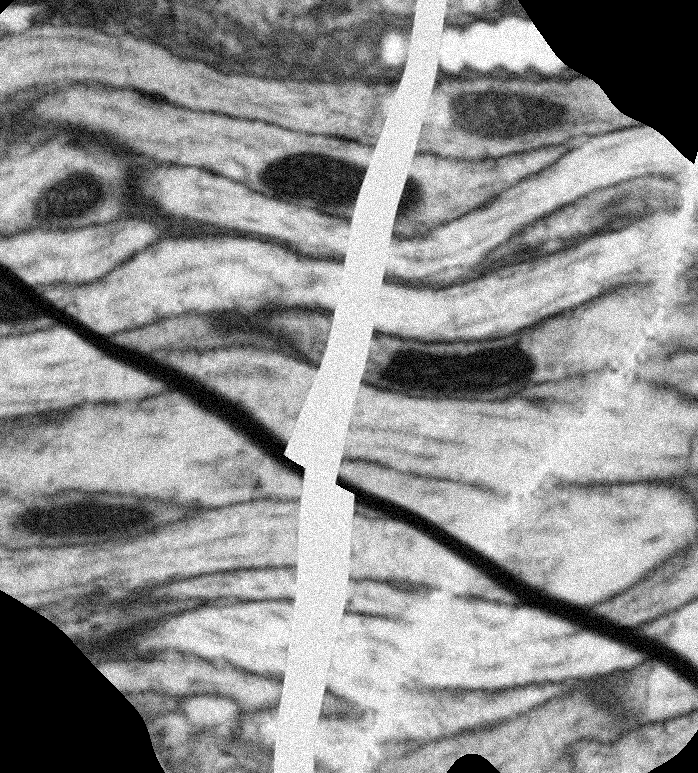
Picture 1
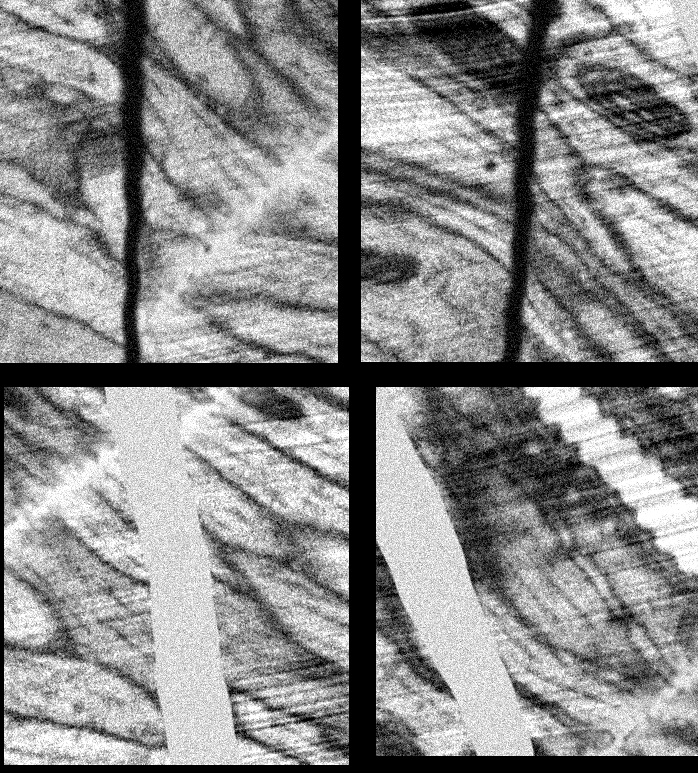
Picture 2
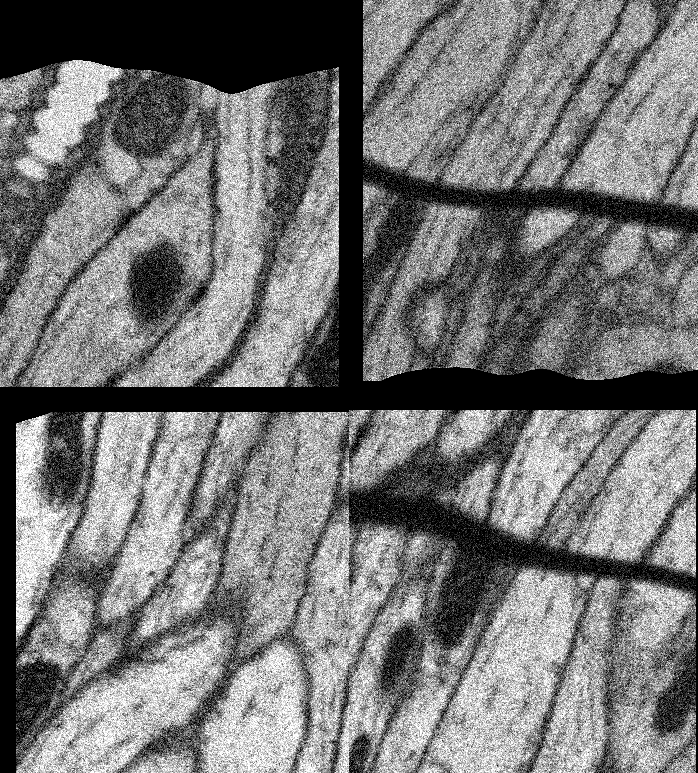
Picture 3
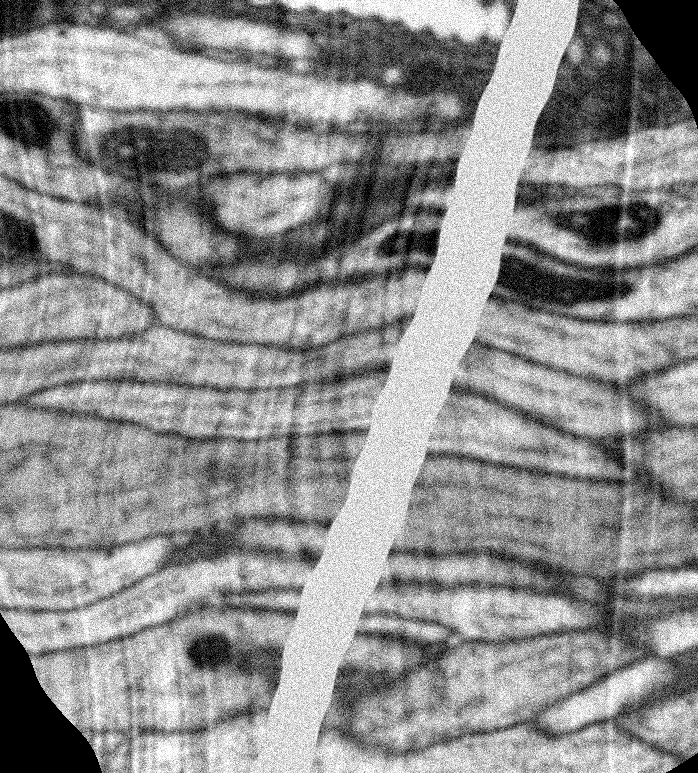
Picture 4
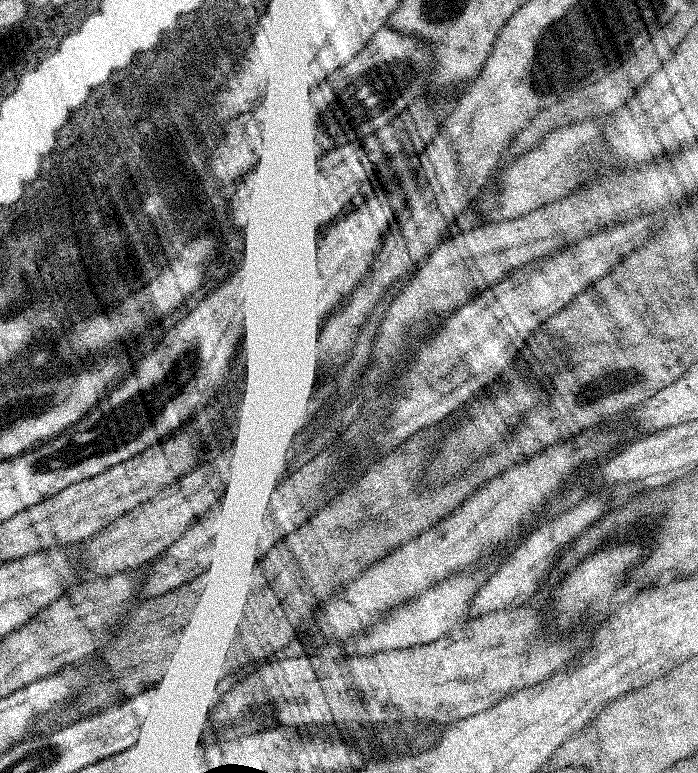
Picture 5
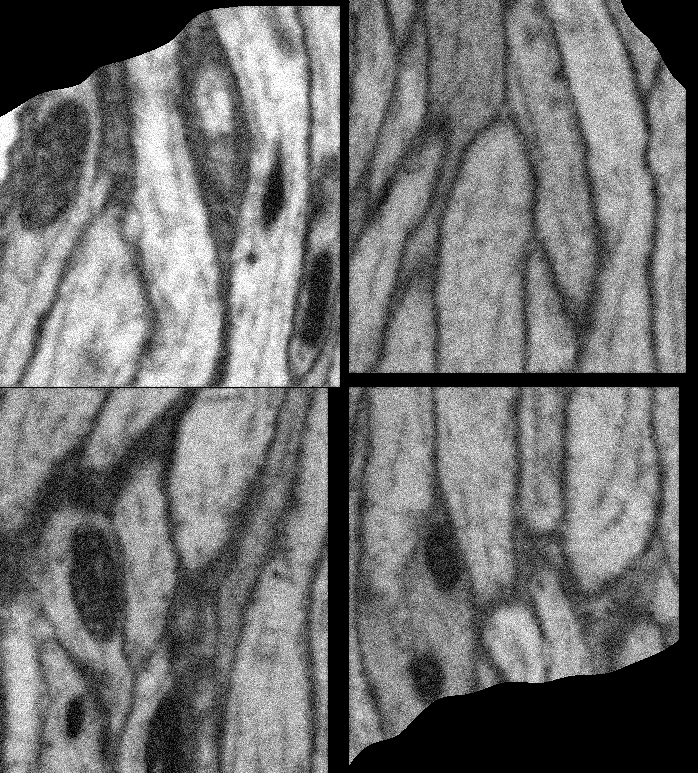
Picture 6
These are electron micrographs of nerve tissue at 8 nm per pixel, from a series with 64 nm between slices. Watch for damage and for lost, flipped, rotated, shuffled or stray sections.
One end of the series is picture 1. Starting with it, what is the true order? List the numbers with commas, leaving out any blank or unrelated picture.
1, 3, 6, 2, 5, 4

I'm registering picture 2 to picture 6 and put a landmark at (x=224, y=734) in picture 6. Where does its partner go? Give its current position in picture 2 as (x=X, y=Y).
(x=446, y=97)

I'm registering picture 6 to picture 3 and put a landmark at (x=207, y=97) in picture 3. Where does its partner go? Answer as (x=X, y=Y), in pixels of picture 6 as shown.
(x=112, y=112)

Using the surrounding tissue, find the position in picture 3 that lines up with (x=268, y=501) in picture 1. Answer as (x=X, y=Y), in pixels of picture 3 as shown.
(x=458, y=153)

